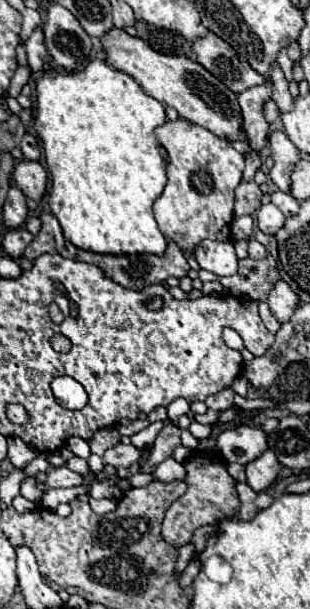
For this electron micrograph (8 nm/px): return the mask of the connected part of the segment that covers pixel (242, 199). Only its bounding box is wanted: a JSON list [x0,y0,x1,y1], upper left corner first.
[234,181,262,219]

